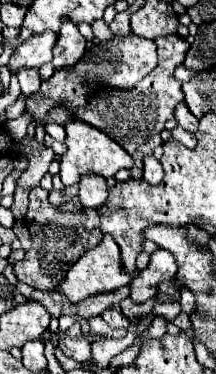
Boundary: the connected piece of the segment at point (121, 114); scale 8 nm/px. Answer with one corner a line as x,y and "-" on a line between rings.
165,36
155,40
155,44
159,64
151,74
147,74
147,80
143,80
143,84
137,84
137,88
131,92
103,92
103,96
95,96
95,100
91,100
91,106
87,106
85,112
77,112
83,122
111,136
133,156
135,166
131,168
131,178
143,176
143,158
153,154
153,150
163,142
159,134
165,128
165,122
173,118
175,106
183,100
183,90
181,84
175,80
173,70
183,64
189,42
179,36

